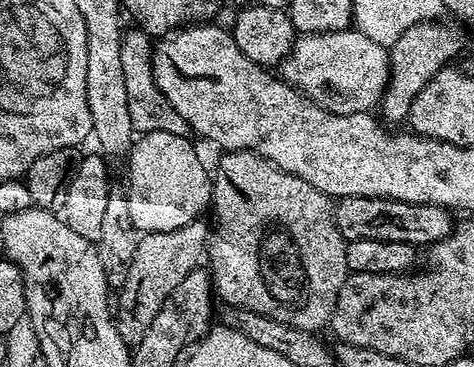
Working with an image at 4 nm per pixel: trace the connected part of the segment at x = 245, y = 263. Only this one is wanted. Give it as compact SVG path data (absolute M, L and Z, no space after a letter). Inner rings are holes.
M229 150L219 156L221 157L220 163L217 164L216 174L214 170L214 177L211 179L210 213L212 212L213 216L216 217L216 226L214 222L210 230L210 241L206 251L206 266L212 276L215 297L225 306L250 308L250 312L262 312L262 316L270 316L270 320L278 320L282 324L288 324L290 328L320 332L323 326L325 329L331 323L332 314L336 310L338 292L350 273L346 264L348 243L345 242L342 232L338 232L333 199L318 192L318 188L314 188L314 184L306 184L306 180L278 168L278 164L274 164L249 150Z

